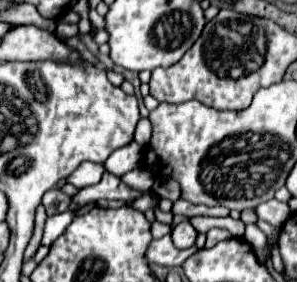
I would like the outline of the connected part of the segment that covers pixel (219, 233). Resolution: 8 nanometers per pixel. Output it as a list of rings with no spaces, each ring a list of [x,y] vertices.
[[[214,228],[214,230],[208,230],[208,240],[206,240],[206,248],[212,248],[214,244],[218,244],[218,242],[222,242],[222,240],[226,240],[226,238],[232,238],[232,234],[228,232],[228,230],[224,230],[224,228]]]

